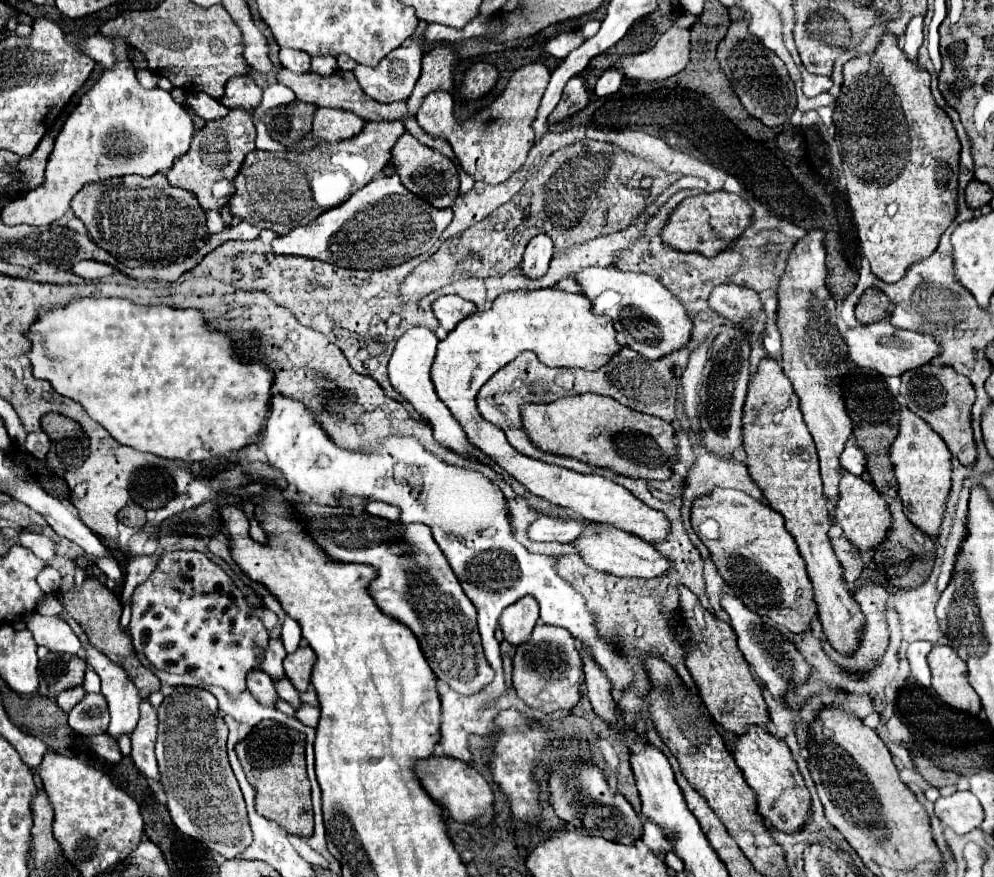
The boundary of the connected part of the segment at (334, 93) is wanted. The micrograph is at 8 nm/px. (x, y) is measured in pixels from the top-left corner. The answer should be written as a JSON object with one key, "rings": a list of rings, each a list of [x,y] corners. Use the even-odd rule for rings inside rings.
{"rings":[[[280,66],[278,72],[276,72],[276,80],[278,80],[280,84],[292,88],[292,92],[296,94],[298,100],[312,102],[312,104],[316,104],[316,106],[330,106],[330,108],[350,110],[350,112],[354,112],[354,114],[358,114],[358,116],[362,116],[362,118],[366,118],[366,120],[404,120],[404,122],[406,122],[404,126],[406,126],[406,130],[408,130],[412,136],[418,136],[418,138],[426,136],[424,146],[442,152],[442,154],[448,156],[450,160],[456,158],[448,142],[444,142],[444,140],[440,140],[440,138],[432,138],[432,136],[428,136],[426,132],[422,132],[422,128],[418,126],[418,122],[416,122],[414,118],[408,116],[408,112],[406,112],[406,104],[404,104],[402,100],[396,102],[396,104],[380,104],[380,102],[368,98],[368,96],[362,92],[362,88],[358,86],[358,82],[356,82],[356,78],[354,78],[352,72],[336,70],[336,72],[330,74],[330,76],[320,76],[320,74],[316,74],[316,72],[304,72],[304,74],[288,72],[284,66]]]}

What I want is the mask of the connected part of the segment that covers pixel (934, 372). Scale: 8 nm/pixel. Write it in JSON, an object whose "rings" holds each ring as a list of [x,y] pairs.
{"rings":[[[924,364],[920,368],[908,370],[902,376],[900,384],[900,394],[906,402],[906,406],[916,412],[922,420],[930,424],[934,432],[938,432],[948,450],[962,462],[962,464],[972,464],[976,460],[976,448],[974,448],[974,438],[972,438],[972,426],[970,426],[970,406],[976,398],[972,384],[968,382],[966,376],[960,376],[954,368],[948,366],[934,366],[934,364]]]}

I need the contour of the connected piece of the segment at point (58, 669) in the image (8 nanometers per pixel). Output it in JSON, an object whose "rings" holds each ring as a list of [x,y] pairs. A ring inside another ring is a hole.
{"rings":[[[50,652],[40,660],[40,688],[38,692],[46,698],[56,698],[68,688],[82,686],[86,662],[80,656]]]}

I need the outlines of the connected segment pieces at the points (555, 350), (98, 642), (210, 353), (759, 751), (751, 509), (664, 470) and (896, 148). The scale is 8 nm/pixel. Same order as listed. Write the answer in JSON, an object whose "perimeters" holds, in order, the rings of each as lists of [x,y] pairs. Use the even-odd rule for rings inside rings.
{"perimeters":[[[[554,288],[506,292],[500,294],[488,310],[478,310],[472,316],[466,316],[438,344],[438,352],[432,364],[432,382],[438,398],[460,422],[468,440],[486,456],[490,456],[514,480],[524,484],[534,496],[542,496],[552,504],[568,508],[580,518],[612,524],[642,538],[644,542],[664,540],[670,528],[666,516],[640,502],[626,488],[620,488],[612,480],[596,474],[584,476],[566,468],[532,460],[516,452],[498,426],[480,418],[474,402],[476,392],[494,372],[498,372],[524,350],[532,350],[546,366],[596,370],[604,366],[614,352],[620,350],[620,344],[616,342],[612,320],[608,316],[596,316],[592,312],[590,300],[582,294],[560,292]]],[[[86,580],[80,590],[78,590],[78,588],[72,588],[72,590],[68,590],[68,592],[58,592],[56,596],[58,596],[58,600],[68,608],[70,616],[84,628],[88,640],[90,640],[102,654],[106,654],[112,662],[120,664],[120,666],[126,670],[128,678],[130,678],[130,680],[134,682],[134,686],[138,688],[142,700],[148,698],[152,692],[158,692],[158,690],[160,690],[160,680],[154,676],[152,670],[144,668],[144,666],[138,662],[136,652],[134,652],[132,642],[130,642],[130,636],[120,628],[118,620],[120,620],[120,614],[122,614],[122,604],[118,602],[118,598],[116,598],[106,586],[98,584],[96,580]]],[[[80,298],[80,300],[72,300],[64,308],[44,312],[40,320],[30,328],[28,338],[32,342],[28,358],[32,362],[34,376],[48,380],[58,394],[80,402],[84,410],[88,412],[88,416],[96,420],[98,424],[102,424],[114,440],[118,440],[120,444],[132,446],[134,450],[140,450],[140,452],[152,452],[164,458],[182,460],[182,464],[188,464],[188,466],[200,464],[200,466],[214,468],[216,464],[230,460],[230,456],[234,456],[236,452],[248,446],[248,438],[260,432],[260,426],[268,412],[268,402],[272,396],[270,394],[272,370],[264,368],[262,364],[240,364],[232,354],[228,338],[220,336],[214,328],[208,328],[198,310],[176,310],[170,306],[136,306],[124,298]]],[[[752,724],[748,726],[748,730],[744,730],[744,734],[732,738],[732,746],[732,756],[742,770],[746,784],[756,794],[760,816],[782,832],[794,832],[796,828],[800,828],[810,814],[810,794],[786,742]]],[[[712,488],[712,492],[692,500],[692,516],[696,516],[694,520],[714,518],[718,522],[718,538],[702,538],[702,542],[710,550],[718,574],[746,608],[772,618],[780,628],[794,634],[810,628],[810,620],[816,614],[812,584],[798,546],[786,532],[784,520],[776,510],[744,492],[732,488]]],[[[586,392],[586,394],[576,394],[576,396],[564,396],[550,404],[522,404],[520,412],[522,412],[524,434],[542,452],[564,456],[564,458],[576,458],[590,466],[608,468],[608,470],[612,470],[620,476],[628,476],[628,478],[666,480],[672,474],[670,466],[666,466],[666,464],[672,464],[672,456],[676,460],[674,428],[656,416],[636,412],[608,396],[596,396],[592,392]]],[[[884,32],[880,36],[880,42],[876,46],[876,50],[872,54],[858,54],[856,58],[848,60],[842,66],[842,74],[844,74],[844,82],[842,82],[842,90],[840,96],[836,100],[836,108],[834,108],[834,126],[842,144],[842,170],[848,182],[848,198],[850,198],[850,206],[854,212],[854,222],[858,228],[858,238],[860,238],[860,248],[862,254],[868,258],[872,272],[884,280],[884,282],[898,282],[906,268],[926,256],[930,256],[936,246],[938,240],[942,236],[942,232],[948,228],[948,224],[954,220],[956,216],[956,188],[958,188],[958,164],[960,164],[960,142],[956,136],[956,130],[950,122],[950,118],[944,114],[942,108],[936,106],[932,94],[930,94],[930,74],[918,64],[908,60],[908,56],[904,56],[904,50],[898,46],[898,38],[892,32]]]]}

